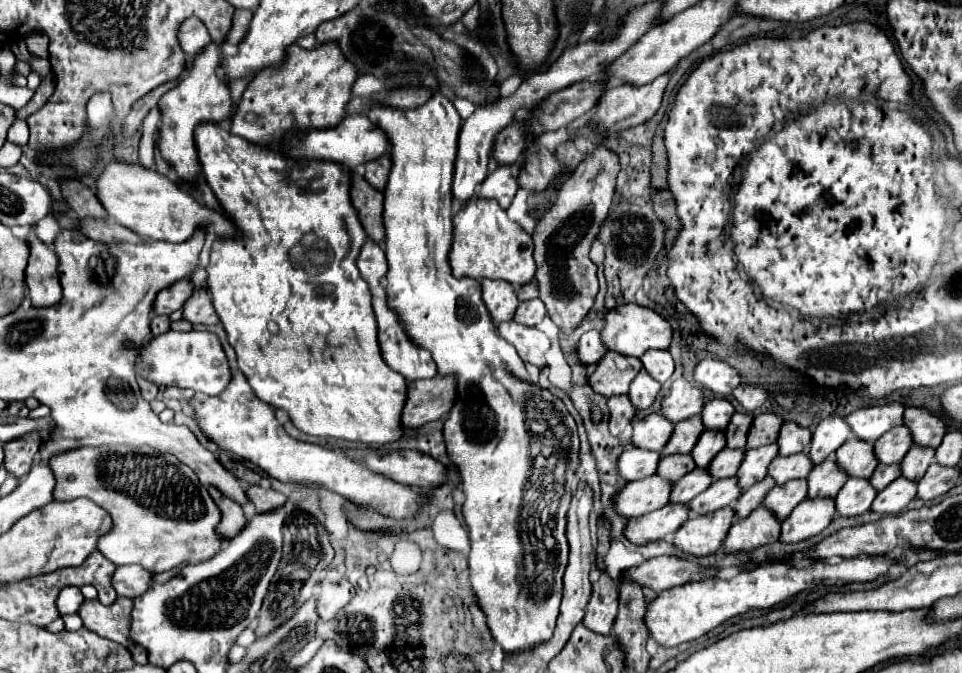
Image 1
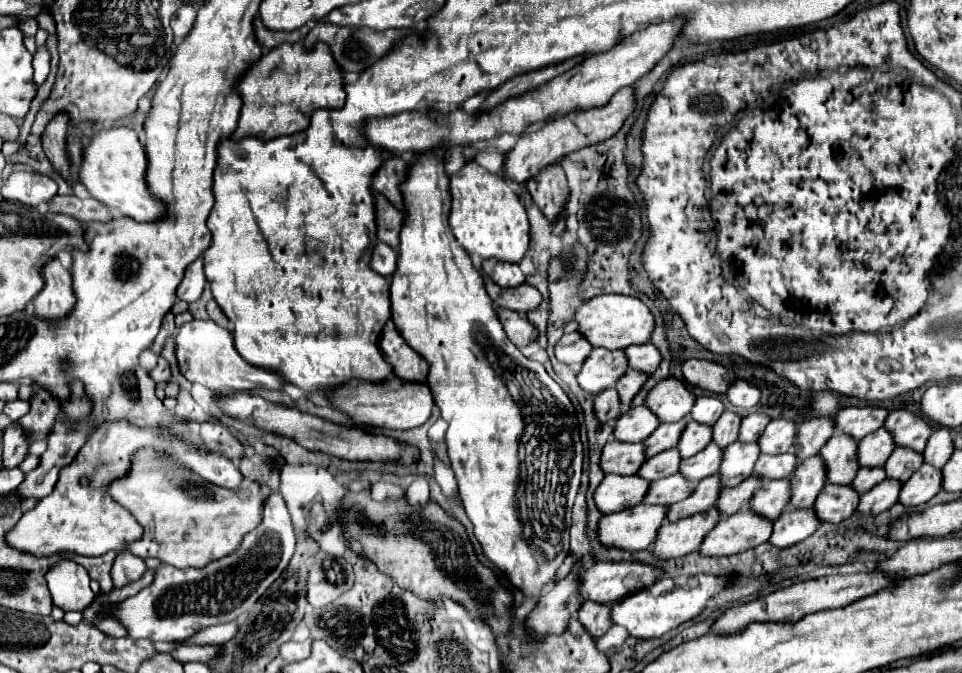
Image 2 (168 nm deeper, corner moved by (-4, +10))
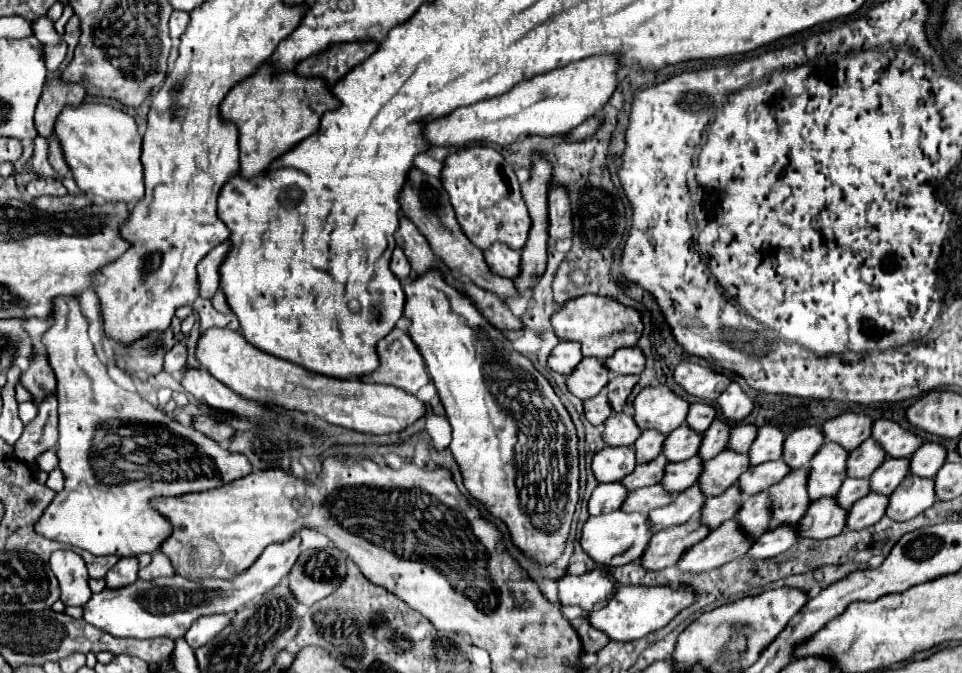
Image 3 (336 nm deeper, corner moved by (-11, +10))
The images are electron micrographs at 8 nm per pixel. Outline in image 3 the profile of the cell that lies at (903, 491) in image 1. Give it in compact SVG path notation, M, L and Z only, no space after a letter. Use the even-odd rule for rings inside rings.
M868 493L856 505L848 509L848 525L846 529L850 531L862 531L872 527L884 517L884 509L888 505L888 497L878 495L878 493Z

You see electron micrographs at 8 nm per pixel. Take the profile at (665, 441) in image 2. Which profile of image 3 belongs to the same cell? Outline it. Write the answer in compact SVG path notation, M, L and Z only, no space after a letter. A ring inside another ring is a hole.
M650 429L650 431L642 431L640 439L636 439L636 443L634 443L636 463L642 465L642 463L648 463L648 461L652 461L654 457L658 457L660 451L662 451L664 437L666 437L666 435L656 433L654 429Z

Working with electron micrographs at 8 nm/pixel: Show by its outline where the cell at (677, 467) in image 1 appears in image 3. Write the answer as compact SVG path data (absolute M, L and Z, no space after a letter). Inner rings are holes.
M660 455L656 457L654 461L646 463L646 465L638 465L628 477L624 477L622 485L628 489L628 491L634 491L634 489L640 489L640 487L646 487L646 485L654 485L660 481L660 477L664 475L664 467L666 467L666 457Z

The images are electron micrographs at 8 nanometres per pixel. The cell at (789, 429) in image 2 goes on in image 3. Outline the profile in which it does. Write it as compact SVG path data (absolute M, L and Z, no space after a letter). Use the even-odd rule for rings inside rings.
M760 427L758 435L748 451L750 465L760 465L766 461L776 461L782 457L782 445L784 445L784 433L776 427Z

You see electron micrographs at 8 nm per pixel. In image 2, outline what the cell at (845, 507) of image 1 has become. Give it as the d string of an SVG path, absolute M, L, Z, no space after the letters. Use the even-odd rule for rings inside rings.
M825 485L815 501L817 517L825 523L841 523L849 519L857 505L859 505L859 493L853 489L853 485Z

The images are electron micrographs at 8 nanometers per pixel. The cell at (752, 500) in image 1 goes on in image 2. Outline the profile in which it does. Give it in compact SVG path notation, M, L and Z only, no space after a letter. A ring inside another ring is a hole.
M747 477L741 485L737 487L731 487L731 489L721 489L721 495L719 495L719 501L717 501L717 507L719 507L719 513L723 517L729 517L733 513L737 513L739 509L747 507L749 505L749 497L753 497L753 493L763 485L763 481L757 481L757 477Z

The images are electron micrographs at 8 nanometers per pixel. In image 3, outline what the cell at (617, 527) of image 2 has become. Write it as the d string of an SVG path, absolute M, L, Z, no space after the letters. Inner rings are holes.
M616 511L616 513L608 513L608 515L600 515L600 517L590 517L582 527L580 545L598 565L618 567L618 565L626 565L626 563L640 559L650 537L652 535L650 535L646 515Z

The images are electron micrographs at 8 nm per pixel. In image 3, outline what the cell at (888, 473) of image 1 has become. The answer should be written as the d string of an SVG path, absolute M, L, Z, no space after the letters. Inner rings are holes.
M844 479L844 485L840 487L840 493L836 495L836 501L844 505L844 509L850 509L858 499L870 493L868 479Z

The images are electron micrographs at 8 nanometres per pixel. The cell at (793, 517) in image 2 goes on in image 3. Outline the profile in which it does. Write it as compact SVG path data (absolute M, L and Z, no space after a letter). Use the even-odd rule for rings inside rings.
M776 525L768 533L764 533L760 539L752 543L752 549L748 549L748 557L752 559L770 559L790 549L790 545L796 543L796 531L792 527Z

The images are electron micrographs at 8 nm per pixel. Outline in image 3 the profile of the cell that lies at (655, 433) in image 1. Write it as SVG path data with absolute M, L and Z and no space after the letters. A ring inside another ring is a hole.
M612 413L608 421L604 423L602 439L606 445L632 445L640 437L640 429L636 427L636 421L632 421L632 415L628 413Z

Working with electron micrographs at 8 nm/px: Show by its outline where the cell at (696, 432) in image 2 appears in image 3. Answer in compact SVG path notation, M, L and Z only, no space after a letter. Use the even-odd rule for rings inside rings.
M682 425L680 429L674 429L670 435L666 435L662 455L670 463L686 461L688 457L694 457L698 453L698 445L700 445L700 435Z

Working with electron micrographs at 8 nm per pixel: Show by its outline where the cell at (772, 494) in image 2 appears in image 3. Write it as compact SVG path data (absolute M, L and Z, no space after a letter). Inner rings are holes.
M758 493L748 497L738 515L736 515L738 525L744 529L744 533L748 533L748 537L758 539L762 533L766 533L772 525L772 515L768 513L768 497L766 493Z

